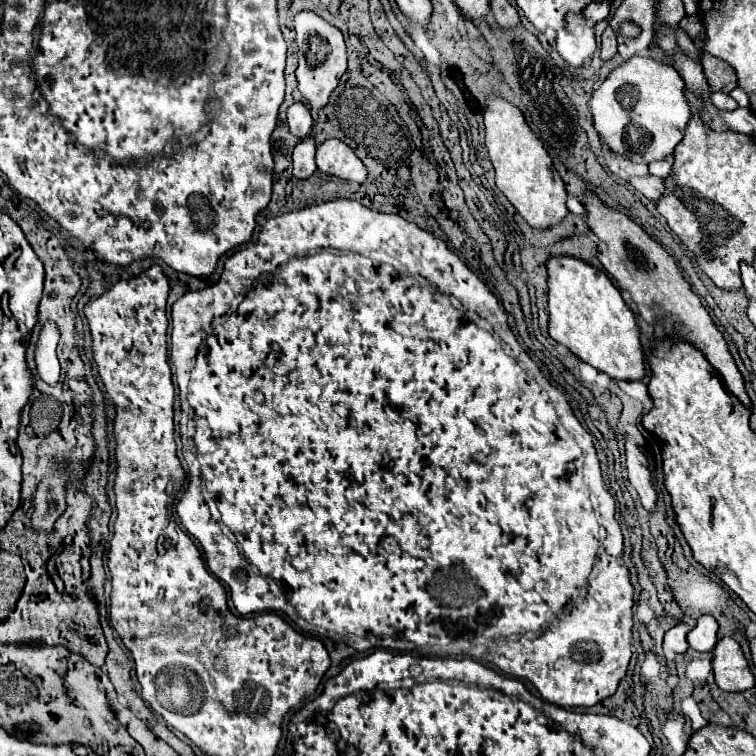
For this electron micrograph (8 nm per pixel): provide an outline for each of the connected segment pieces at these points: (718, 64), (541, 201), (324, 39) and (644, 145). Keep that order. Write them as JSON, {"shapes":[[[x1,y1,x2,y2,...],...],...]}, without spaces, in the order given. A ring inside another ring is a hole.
{"shapes":[[[703,54,701,64,703,64,703,72,707,76,711,92,731,94,731,90,737,88,737,76,735,76,733,68,729,64,725,64,725,60,717,60,715,56]],[[487,96,485,146,495,168,497,188,533,228,549,228,565,218,565,184,559,178,549,152,543,148,539,136,529,128,523,112,501,96]],[[301,10,295,16,295,32,297,32,297,56,299,56,299,68,297,68,299,92,303,94,305,100,309,100,313,108,311,114,317,120,317,110,327,104,331,92,337,88,341,76,347,70,347,46,341,30,311,10]],[[633,56,627,62,623,62,621,66,617,66,607,80,593,92,589,108,593,114,593,124,595,130,601,136,601,142,619,154,631,156,633,162,653,162,653,160,661,160,665,156,669,156,673,152,673,148,683,140,687,122,691,118,691,108,683,96,683,86,685,82,681,80,681,76,677,74,675,68,665,66,665,64,657,64,657,60,649,58,649,56]]]}

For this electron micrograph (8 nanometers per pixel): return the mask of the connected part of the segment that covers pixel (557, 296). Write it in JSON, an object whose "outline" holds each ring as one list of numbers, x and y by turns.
{"outline":[[553,256,547,260,549,284,549,336,567,346,577,358,615,380,641,380,645,356,635,316,605,272,575,256]]}

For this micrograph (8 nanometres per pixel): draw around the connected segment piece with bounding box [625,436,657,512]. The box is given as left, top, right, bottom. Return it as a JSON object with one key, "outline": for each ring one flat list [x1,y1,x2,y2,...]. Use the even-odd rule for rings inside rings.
{"outline":[[625,436,625,458,627,458,627,478,629,478,631,486,637,490,643,508,651,512,655,508,657,494,655,494,651,476,647,470,647,458,627,436]]}

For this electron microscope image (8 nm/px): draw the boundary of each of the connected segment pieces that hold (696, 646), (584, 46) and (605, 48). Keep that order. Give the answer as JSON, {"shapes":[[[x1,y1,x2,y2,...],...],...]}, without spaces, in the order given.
{"shapes":[[[701,616,697,626,687,634,687,642,697,652,711,652,717,644,717,630,719,624,713,616]],[[569,12,565,26,557,30,557,50,571,64,581,66,595,52,595,30,583,14]],[[607,28,601,36,601,60,607,62,615,54,617,54,617,34,611,28]]]}

